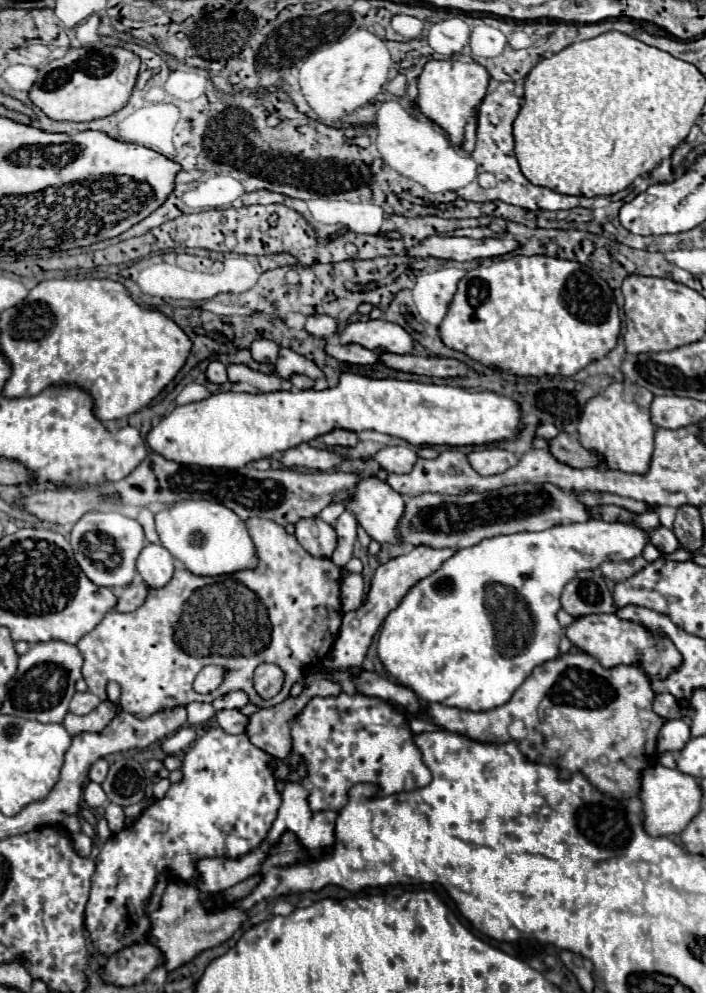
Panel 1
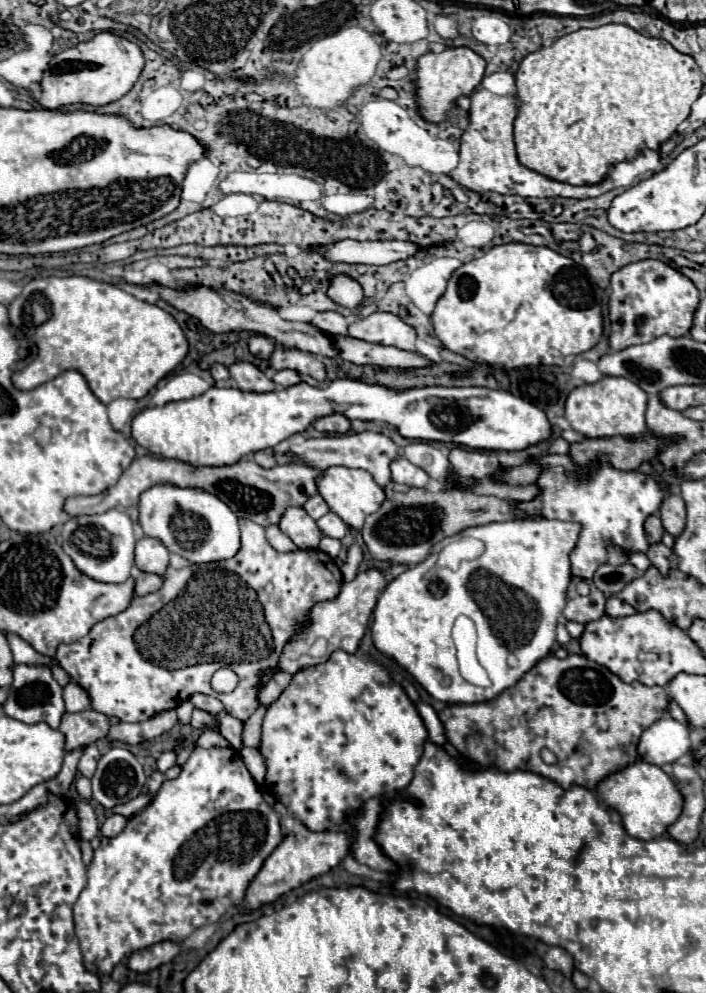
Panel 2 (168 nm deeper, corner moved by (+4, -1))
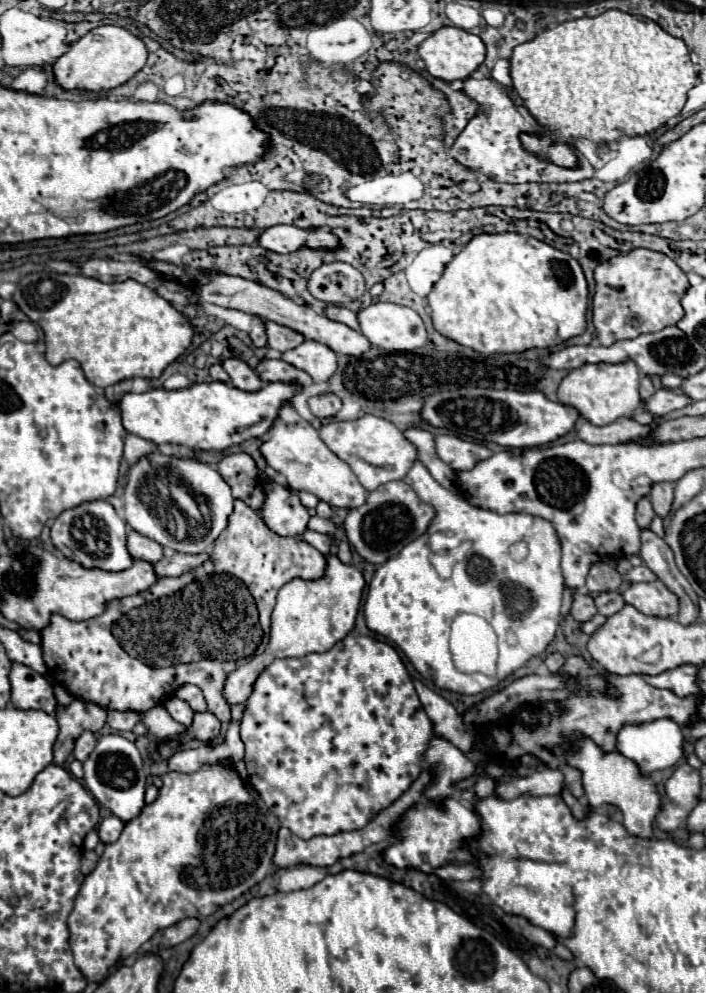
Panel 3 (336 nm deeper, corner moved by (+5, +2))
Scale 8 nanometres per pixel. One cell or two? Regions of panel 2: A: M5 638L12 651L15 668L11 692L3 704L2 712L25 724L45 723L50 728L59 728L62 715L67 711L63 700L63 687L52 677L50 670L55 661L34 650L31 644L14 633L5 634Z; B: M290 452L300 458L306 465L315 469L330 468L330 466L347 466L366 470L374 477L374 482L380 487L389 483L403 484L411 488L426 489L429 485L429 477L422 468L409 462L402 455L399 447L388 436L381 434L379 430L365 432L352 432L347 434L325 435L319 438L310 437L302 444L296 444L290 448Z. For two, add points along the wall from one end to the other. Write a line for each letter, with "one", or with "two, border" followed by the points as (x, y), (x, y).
A: two, border (15, 665), (28, 663), (49, 666)
B: two, border (401, 455), (397, 456), (389, 466), (391, 482)

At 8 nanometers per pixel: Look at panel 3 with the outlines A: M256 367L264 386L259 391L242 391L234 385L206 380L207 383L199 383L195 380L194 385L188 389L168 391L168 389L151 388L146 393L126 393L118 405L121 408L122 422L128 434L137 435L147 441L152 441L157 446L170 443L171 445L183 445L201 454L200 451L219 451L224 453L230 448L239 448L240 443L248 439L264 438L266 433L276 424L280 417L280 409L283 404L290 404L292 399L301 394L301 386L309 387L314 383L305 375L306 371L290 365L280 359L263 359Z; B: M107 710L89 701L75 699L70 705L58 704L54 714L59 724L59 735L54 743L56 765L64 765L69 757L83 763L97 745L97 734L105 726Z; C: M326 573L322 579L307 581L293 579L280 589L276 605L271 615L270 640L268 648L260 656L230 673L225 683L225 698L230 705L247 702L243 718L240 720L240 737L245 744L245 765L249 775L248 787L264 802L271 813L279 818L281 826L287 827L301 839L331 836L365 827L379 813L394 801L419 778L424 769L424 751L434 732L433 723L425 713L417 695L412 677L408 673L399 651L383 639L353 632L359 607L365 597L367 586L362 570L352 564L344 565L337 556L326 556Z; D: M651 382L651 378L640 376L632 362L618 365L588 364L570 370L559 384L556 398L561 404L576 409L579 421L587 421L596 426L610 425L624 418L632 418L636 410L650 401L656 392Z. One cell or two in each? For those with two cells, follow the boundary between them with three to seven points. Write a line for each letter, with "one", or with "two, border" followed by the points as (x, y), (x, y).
A: two, border (264, 384), (293, 380), (300, 386)
B: two, border (94, 734), (84, 731), (74, 741), (72, 754)
C: two, border (352, 632), (322, 652), (277, 658), (254, 681), (246, 700)
D: two, border (640, 376), (639, 397), (643, 404)

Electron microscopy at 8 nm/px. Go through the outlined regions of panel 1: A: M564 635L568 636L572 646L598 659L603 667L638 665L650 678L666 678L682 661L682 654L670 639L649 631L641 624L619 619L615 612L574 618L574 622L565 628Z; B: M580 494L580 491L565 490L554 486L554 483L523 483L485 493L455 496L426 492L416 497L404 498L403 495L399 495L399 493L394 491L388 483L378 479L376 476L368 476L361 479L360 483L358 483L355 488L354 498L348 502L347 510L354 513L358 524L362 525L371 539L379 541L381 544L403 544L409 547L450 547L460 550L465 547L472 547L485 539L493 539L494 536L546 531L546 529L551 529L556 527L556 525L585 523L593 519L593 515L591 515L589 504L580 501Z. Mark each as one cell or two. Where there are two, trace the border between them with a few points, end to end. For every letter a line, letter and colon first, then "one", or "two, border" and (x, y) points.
A: one
B: two, border (405, 498), (404, 509), (398, 523), (398, 533), (402, 543)

